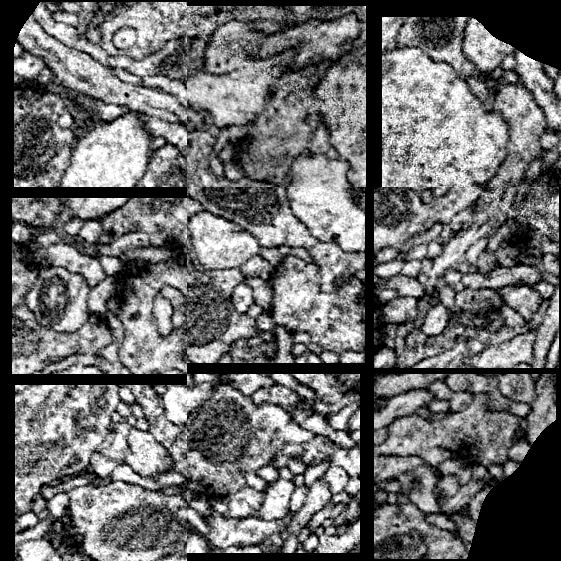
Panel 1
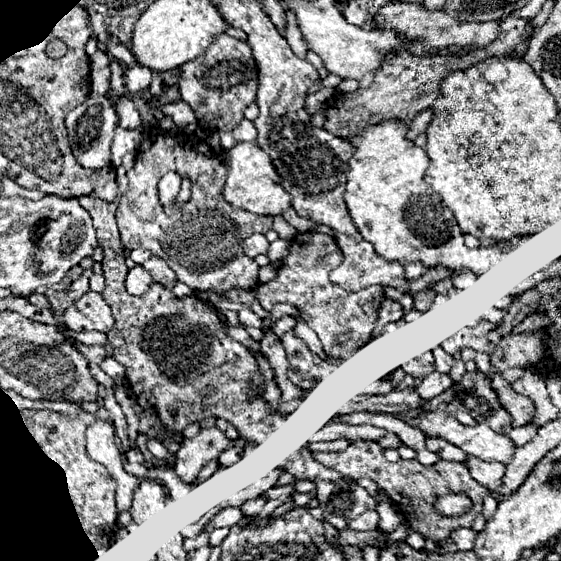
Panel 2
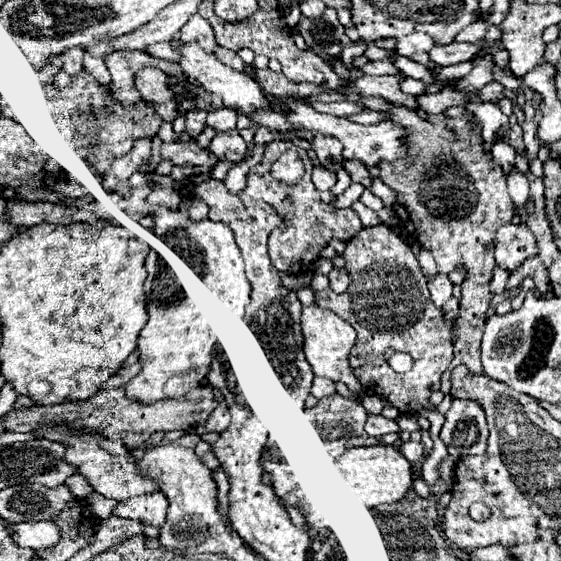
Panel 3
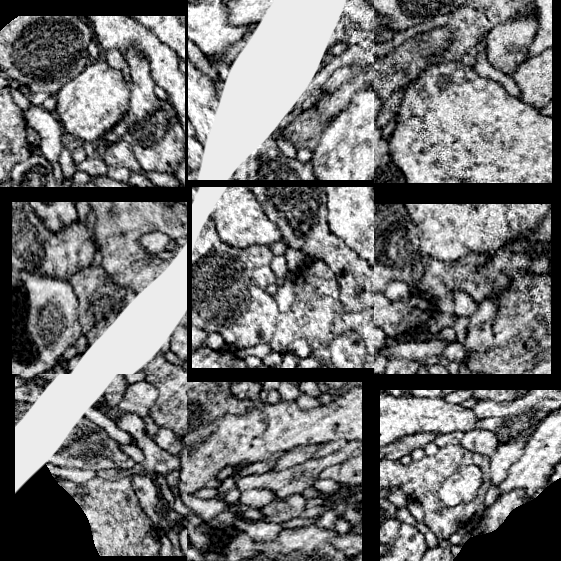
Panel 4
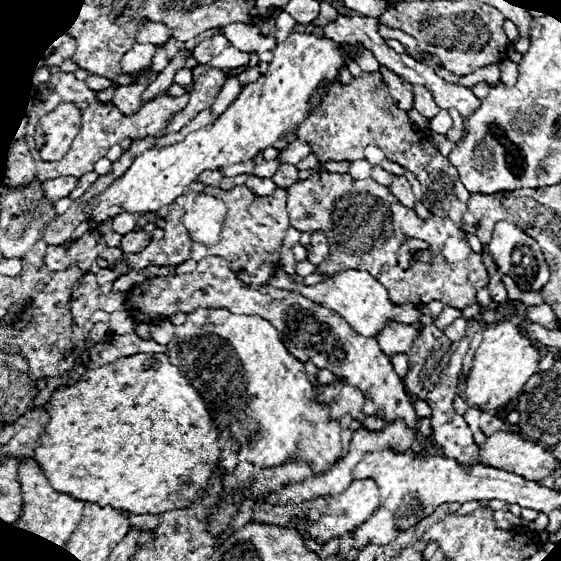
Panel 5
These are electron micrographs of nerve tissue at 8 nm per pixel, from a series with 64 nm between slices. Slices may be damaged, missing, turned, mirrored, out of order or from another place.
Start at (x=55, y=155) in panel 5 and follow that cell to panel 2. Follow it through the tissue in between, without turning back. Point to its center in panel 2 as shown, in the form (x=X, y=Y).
(x=457, y=503)

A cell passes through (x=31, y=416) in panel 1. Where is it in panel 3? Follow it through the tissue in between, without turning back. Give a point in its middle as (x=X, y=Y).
(x=552, y=352)

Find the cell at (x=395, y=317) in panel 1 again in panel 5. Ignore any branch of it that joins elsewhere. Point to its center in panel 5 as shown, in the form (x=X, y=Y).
(x=134, y=242)

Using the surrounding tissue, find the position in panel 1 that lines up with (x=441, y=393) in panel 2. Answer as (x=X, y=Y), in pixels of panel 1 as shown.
(x=444, y=331)

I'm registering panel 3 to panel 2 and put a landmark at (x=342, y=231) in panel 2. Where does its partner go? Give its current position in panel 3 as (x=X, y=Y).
(x=258, y=264)

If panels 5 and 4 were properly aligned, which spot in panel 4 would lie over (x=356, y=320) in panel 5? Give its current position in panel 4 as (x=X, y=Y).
(x=245, y=197)

